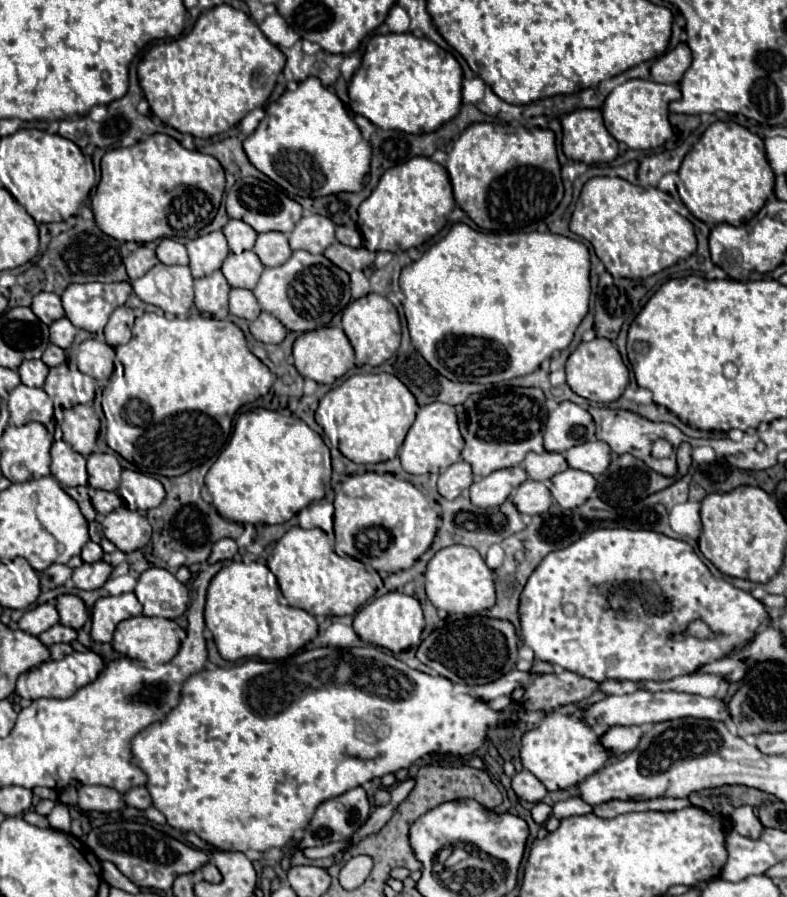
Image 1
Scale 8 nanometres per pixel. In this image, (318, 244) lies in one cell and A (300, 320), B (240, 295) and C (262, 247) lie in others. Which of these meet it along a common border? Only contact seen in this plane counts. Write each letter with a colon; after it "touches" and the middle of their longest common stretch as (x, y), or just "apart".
A: touches (308, 251)
B: apart
C: touches (288, 243)

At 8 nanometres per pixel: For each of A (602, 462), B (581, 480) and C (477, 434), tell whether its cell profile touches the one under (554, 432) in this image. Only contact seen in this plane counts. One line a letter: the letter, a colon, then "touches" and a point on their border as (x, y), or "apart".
A: touches (579, 443)
B: apart
C: touches (543, 432)

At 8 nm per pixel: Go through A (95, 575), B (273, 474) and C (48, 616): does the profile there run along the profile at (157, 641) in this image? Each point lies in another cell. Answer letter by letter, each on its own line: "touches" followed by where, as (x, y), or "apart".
A: apart
B: apart
C: apart

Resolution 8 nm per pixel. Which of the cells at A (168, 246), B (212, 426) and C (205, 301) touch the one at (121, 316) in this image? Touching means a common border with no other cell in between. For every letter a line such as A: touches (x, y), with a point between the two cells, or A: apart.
A: apart
B: touches (129, 340)
C: apart

